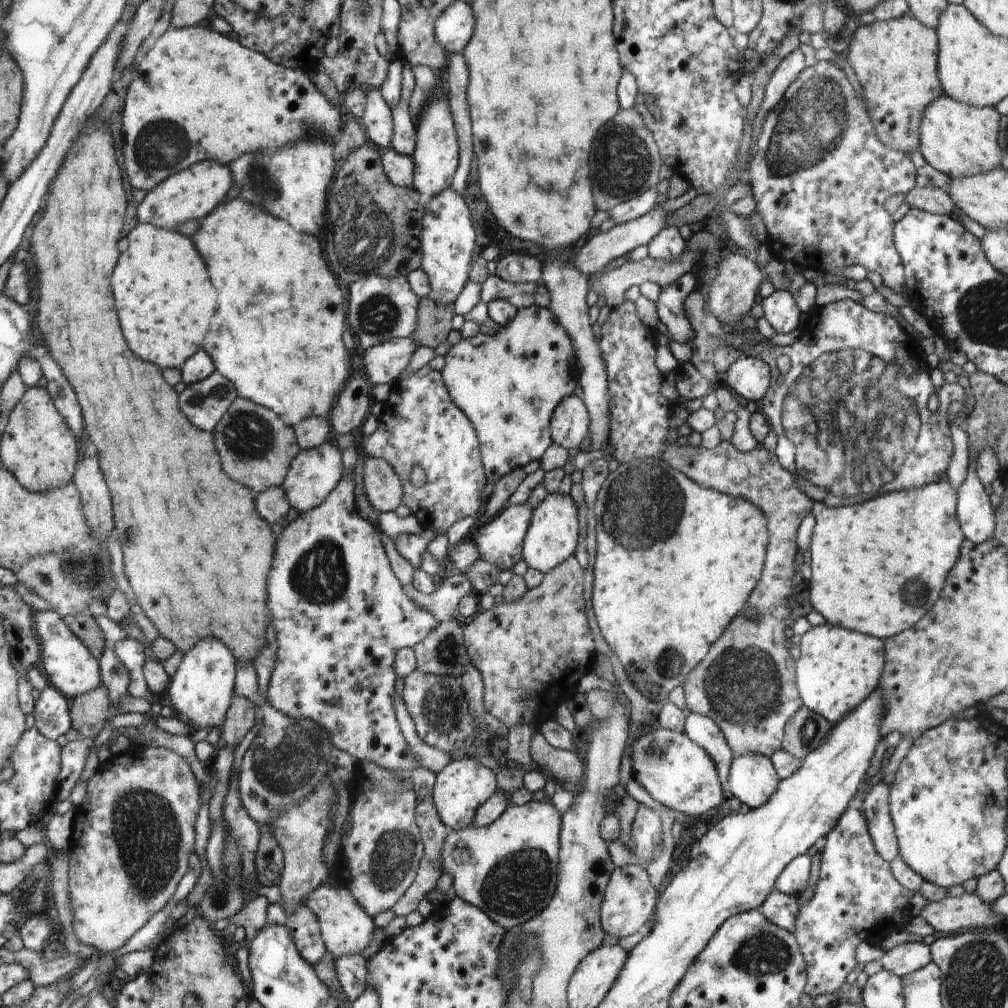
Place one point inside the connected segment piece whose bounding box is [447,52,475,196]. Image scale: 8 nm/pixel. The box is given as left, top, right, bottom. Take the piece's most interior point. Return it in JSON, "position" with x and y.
{"position":[458,74]}

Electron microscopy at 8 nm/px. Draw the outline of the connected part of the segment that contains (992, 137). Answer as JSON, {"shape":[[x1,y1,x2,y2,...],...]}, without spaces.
{"shape":[[943,94,932,101,923,114,920,152,930,166,952,179,990,172,1002,162,998,142,1000,117,995,107,975,107]]}

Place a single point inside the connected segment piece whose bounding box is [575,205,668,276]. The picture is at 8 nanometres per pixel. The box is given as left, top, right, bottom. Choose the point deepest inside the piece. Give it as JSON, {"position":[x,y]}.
{"position":[601,248]}

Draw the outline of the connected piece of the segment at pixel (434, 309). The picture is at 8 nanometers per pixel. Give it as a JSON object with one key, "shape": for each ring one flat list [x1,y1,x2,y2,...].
{"shape":[[428,297,420,298,417,330,411,336,419,346,436,348,450,334,454,304,441,305]]}

